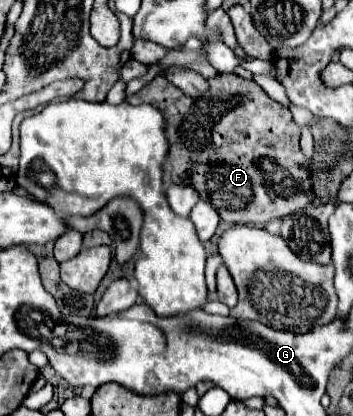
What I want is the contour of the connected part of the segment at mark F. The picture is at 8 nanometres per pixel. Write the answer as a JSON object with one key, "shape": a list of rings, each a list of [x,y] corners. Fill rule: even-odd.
{"shape":[[[220,74],[208,80],[210,92],[204,98],[186,98],[174,84],[164,76],[156,76],[140,92],[128,98],[130,104],[150,104],[164,114],[166,138],[170,144],[168,160],[172,164],[172,182],[190,184],[200,198],[208,200],[228,224],[258,224],[278,216],[286,216],[306,206],[312,196],[308,194],[310,184],[300,164],[310,162],[300,152],[300,130],[292,120],[288,108],[272,100],[256,82],[240,78],[236,74]]]}

